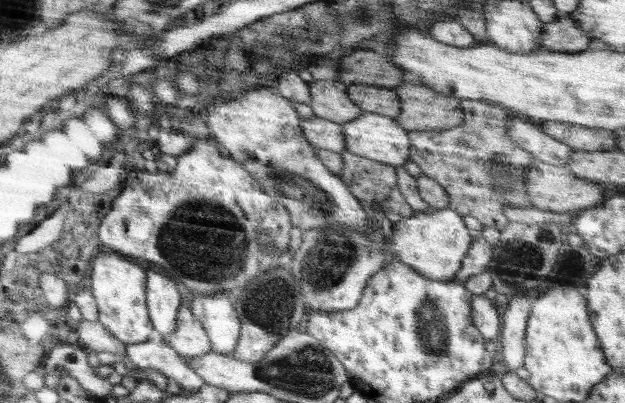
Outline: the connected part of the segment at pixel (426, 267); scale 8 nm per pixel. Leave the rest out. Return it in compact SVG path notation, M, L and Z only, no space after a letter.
M449 207L415 213L400 220L392 227L392 239L386 241L384 238L389 260L404 263L420 275L440 281L453 279L461 269L462 261L473 241L470 230L465 227L463 216Z

